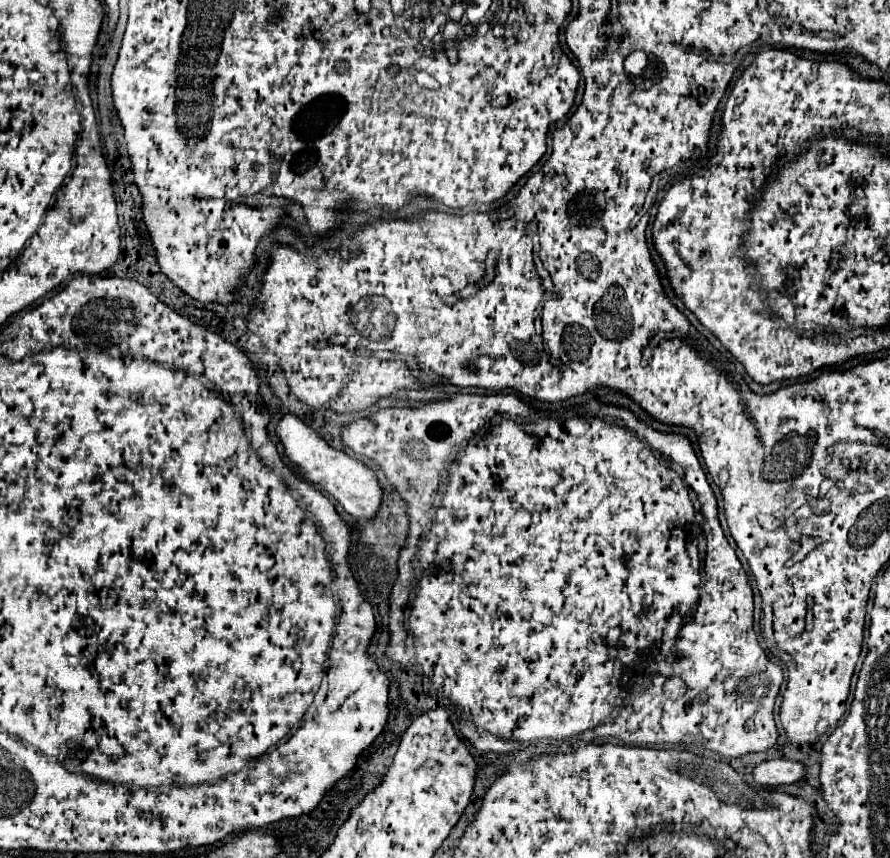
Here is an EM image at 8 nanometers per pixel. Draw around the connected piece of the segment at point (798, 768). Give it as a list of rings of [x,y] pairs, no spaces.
[[[768,760],[754,768],[754,780],[760,786],[786,786],[798,782],[806,774],[802,762],[794,760]]]

